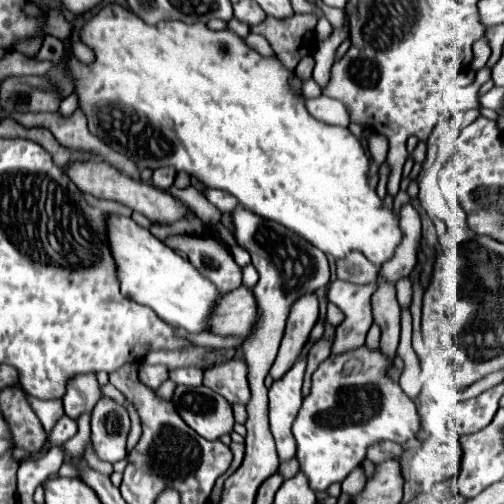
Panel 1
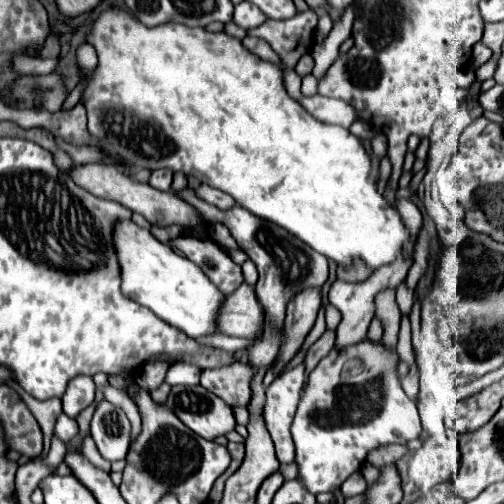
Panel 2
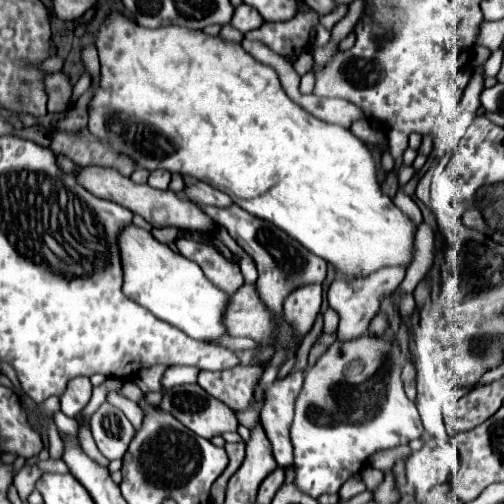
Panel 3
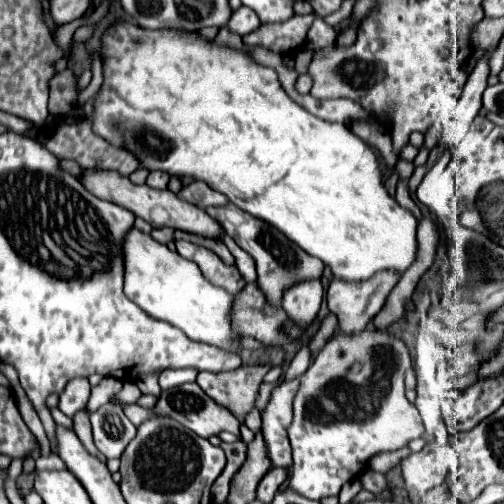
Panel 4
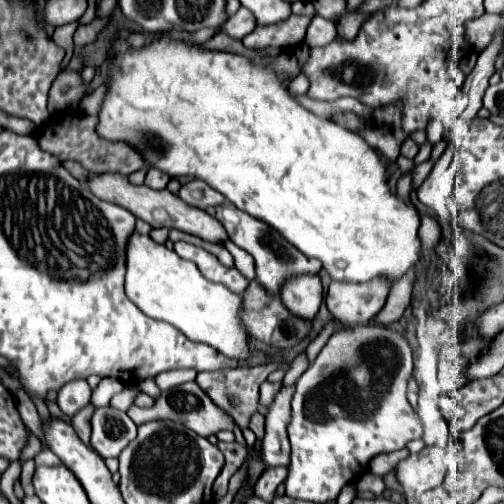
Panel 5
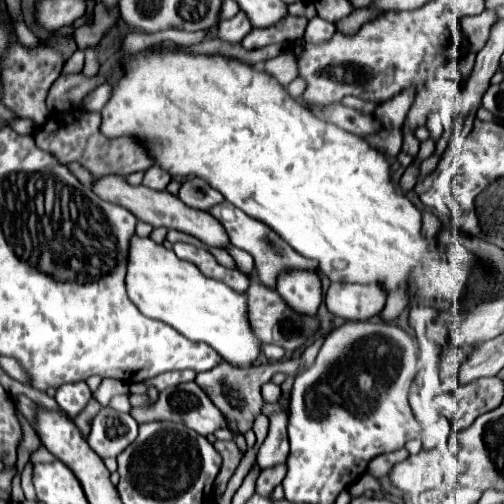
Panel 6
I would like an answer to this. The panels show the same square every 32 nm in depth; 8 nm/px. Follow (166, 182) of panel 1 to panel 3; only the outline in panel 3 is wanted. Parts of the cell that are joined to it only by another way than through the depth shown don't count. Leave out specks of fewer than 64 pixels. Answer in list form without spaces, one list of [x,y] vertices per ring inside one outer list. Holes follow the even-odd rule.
[[[154,170],[152,174],[150,174],[150,178],[148,178],[148,184],[152,186],[152,188],[158,188],[158,190],[166,190],[168,188],[168,184],[170,184],[170,172],[168,170]]]

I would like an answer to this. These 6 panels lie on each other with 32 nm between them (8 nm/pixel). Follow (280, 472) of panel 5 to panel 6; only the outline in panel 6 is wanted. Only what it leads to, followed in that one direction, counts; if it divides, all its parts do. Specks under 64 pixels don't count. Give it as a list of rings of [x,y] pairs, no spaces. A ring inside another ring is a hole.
[[[278,464],[278,466],[262,470],[256,480],[256,494],[270,498],[274,488],[284,480],[284,476],[286,476],[286,464]]]

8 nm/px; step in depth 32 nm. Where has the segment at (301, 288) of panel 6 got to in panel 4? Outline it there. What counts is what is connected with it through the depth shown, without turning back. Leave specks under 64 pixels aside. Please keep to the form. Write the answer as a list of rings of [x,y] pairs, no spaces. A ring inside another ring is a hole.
[[[308,280],[292,286],[282,300],[282,308],[290,320],[294,320],[300,328],[308,330],[314,322],[320,304],[322,304],[322,284],[318,280]]]

